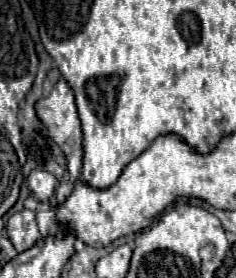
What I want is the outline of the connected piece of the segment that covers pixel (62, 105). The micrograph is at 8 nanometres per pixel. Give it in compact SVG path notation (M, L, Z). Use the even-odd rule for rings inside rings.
M61 78L47 98L35 104L39 120L49 130L49 136L63 150L69 174L81 174L83 166L83 132L77 116L75 96L71 86Z

